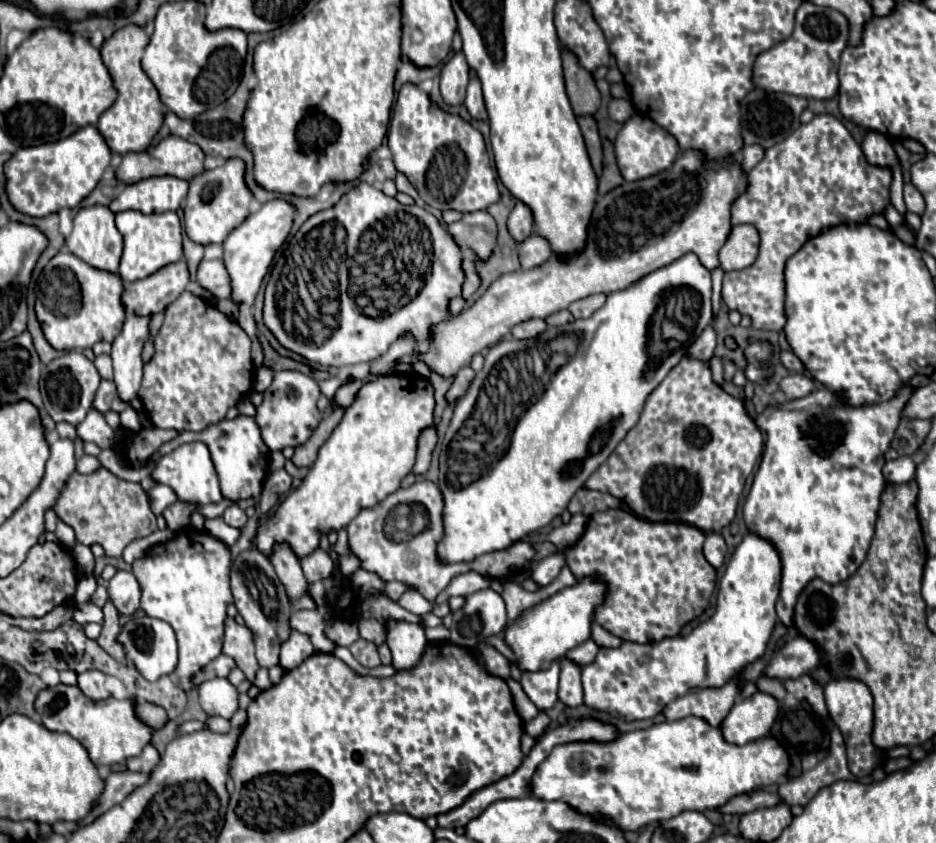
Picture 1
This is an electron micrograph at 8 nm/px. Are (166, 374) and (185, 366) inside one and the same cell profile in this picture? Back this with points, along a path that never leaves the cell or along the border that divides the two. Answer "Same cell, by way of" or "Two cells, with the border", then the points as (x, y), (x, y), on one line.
Same cell, by way of (181, 379)

